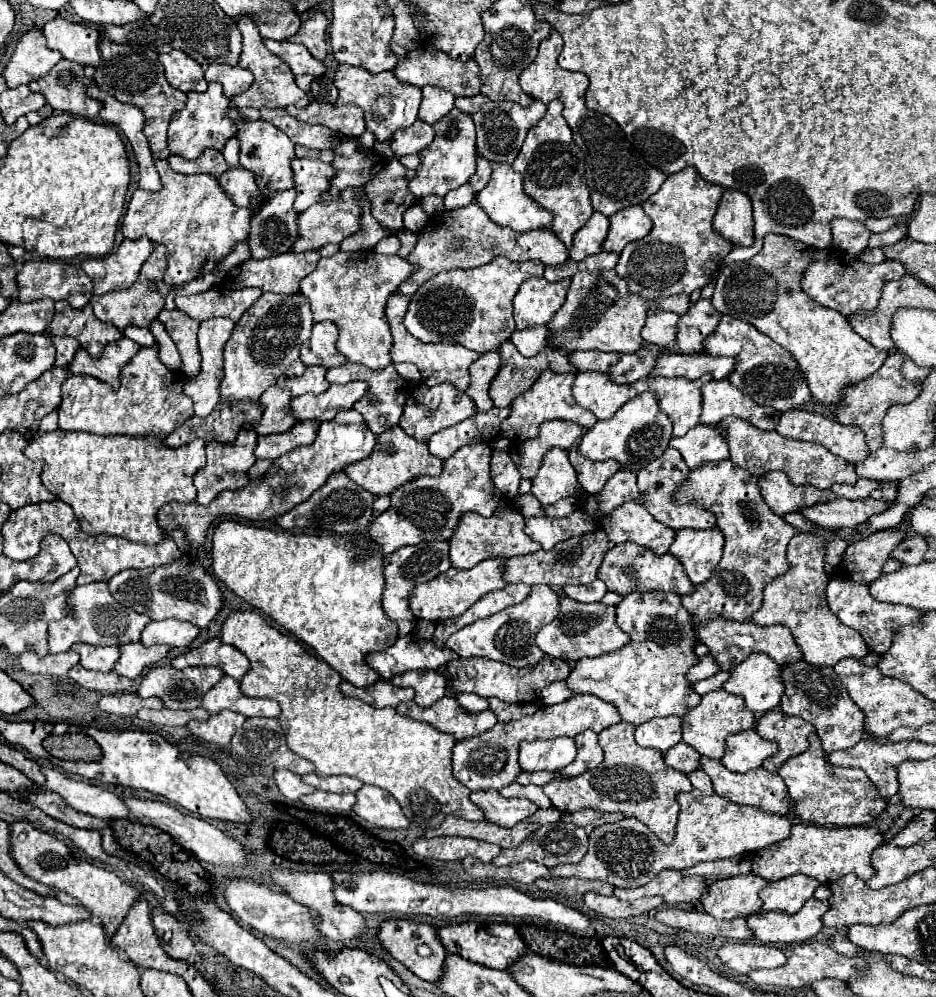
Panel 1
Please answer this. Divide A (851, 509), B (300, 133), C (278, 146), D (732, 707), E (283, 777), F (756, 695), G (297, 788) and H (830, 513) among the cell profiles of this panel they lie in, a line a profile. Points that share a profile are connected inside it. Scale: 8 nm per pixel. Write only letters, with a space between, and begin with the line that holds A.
A H
B
C
D
E G
F

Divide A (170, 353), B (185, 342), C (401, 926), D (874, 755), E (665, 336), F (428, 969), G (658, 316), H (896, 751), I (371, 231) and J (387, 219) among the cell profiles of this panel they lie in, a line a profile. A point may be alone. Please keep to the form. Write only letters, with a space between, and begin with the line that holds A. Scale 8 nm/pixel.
A
B
C F
D H
E G
I
J

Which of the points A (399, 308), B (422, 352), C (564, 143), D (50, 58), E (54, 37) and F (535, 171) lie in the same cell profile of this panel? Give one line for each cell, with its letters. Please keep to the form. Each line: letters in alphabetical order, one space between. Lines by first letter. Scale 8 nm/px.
A B
C F
D
E

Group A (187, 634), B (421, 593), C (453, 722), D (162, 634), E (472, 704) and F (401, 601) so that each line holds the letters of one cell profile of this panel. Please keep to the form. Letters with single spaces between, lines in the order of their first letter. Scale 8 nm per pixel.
A D
B
C
E
F

